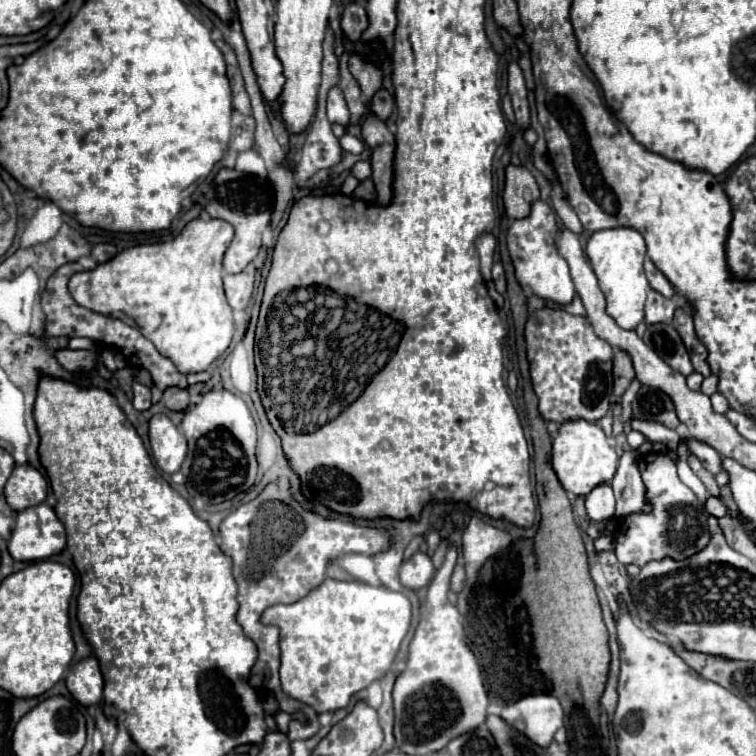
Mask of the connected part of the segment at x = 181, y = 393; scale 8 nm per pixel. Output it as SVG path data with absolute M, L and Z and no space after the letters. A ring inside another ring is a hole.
M169 387L163 397L161 397L161 403L171 409L171 411L183 411L187 409L189 405L189 393L187 389L179 389L179 387Z

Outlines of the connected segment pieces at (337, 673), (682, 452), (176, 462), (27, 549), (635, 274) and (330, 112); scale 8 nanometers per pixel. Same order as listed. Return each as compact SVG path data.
M325 579L301 601L269 607L263 613L261 621L267 625L277 625L281 629L283 691L289 697L311 705L317 713L327 713L347 707L355 693L389 673L399 645L411 627L411 601L403 593L391 591L387 587L375 587L361 581Z
M681 441L681 445L679 445L677 455L679 455L679 465L677 465L677 467L679 467L679 477L681 477L681 481L697 495L699 505L705 507L705 503L707 503L707 499L709 499L709 493L707 493L705 485L697 479L697 475L689 469L689 465L687 465L687 455L689 455L689 451L687 451L687 447L685 447L683 441Z
M153 415L149 421L151 455L163 473L181 469L187 455L187 441L179 427L167 415Z
M47 503L19 511L9 553L17 561L41 561L65 549L67 535L53 507Z
M617 227L595 231L589 237L585 249L591 267L599 279L599 289L607 299L607 313L623 329L635 329L643 321L643 305L649 291L649 281L643 271L645 261L645 239L633 227Z
M333 87L329 91L329 99L327 99L327 119L331 123L339 123L343 127L349 125L349 109L347 103L343 99L343 93L339 87Z

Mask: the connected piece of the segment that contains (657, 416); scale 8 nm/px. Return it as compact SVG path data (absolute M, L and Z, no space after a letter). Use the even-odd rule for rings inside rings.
M645 385L639 389L639 397L633 401L633 417L643 421L657 421L669 429L675 429L679 425L673 401L659 389Z

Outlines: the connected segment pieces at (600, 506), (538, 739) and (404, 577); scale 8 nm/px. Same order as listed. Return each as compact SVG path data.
M603 483L595 487L587 497L585 497L585 507L587 515L591 521L607 521L613 517L613 491L609 483Z
M529 695L501 711L501 717L527 735L533 743L547 747L553 741L555 731L563 725L563 709L553 695Z
M417 551L409 559L405 559L399 569L401 583L409 589L415 589L415 591L429 585L433 575L435 575L435 567L431 563L431 557L421 551Z

